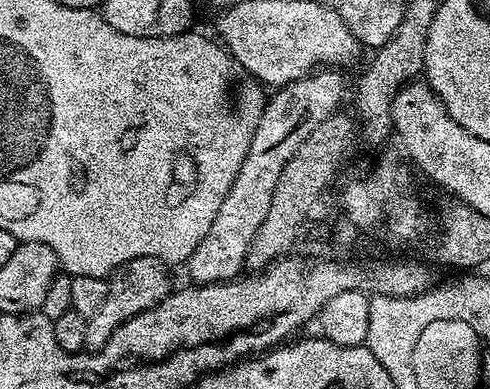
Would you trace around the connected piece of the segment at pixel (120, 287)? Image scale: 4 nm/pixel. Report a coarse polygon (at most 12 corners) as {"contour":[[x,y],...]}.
{"contour":[[134,258],[108,280],[88,317],[85,349],[106,346],[122,322],[158,306],[174,288],[169,265]]}

